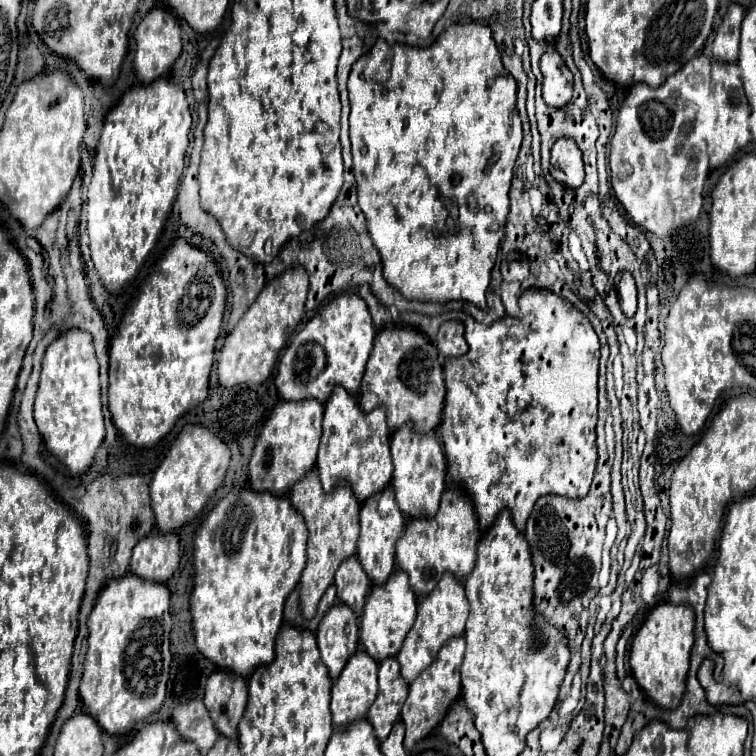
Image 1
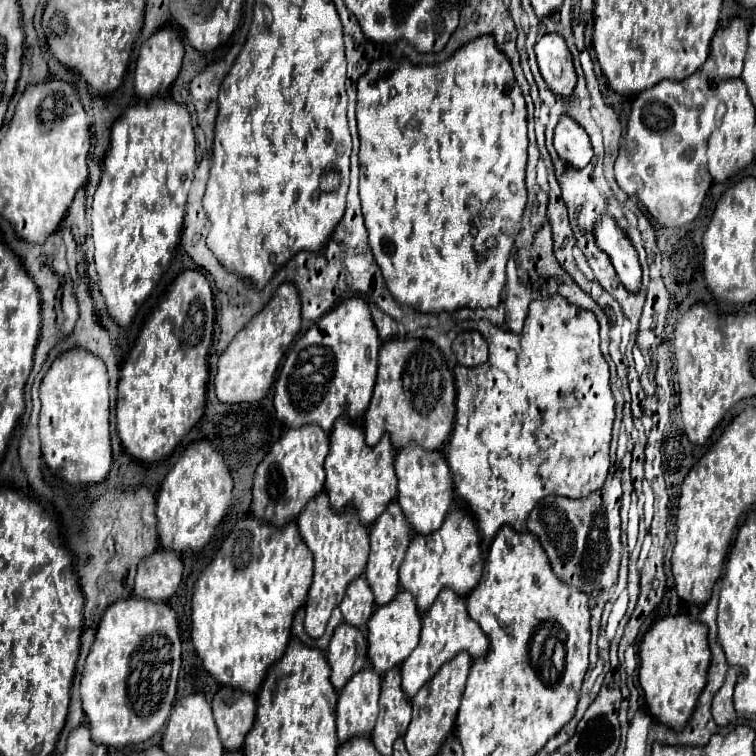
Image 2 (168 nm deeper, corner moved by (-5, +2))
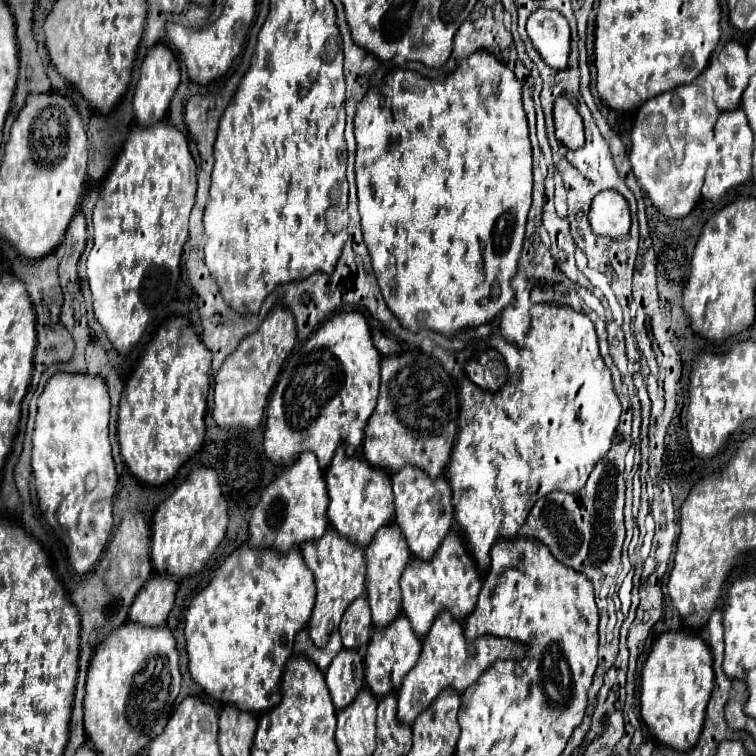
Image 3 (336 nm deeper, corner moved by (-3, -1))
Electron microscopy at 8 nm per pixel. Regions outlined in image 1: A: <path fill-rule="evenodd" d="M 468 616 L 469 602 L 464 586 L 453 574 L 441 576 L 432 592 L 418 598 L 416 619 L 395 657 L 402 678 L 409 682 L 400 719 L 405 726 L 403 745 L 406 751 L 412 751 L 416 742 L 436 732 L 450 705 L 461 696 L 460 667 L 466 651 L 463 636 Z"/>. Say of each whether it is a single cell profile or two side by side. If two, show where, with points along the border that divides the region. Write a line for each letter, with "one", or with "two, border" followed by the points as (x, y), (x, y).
A: two, border (462, 636), (452, 637), (437, 652), (433, 660), (409, 682)

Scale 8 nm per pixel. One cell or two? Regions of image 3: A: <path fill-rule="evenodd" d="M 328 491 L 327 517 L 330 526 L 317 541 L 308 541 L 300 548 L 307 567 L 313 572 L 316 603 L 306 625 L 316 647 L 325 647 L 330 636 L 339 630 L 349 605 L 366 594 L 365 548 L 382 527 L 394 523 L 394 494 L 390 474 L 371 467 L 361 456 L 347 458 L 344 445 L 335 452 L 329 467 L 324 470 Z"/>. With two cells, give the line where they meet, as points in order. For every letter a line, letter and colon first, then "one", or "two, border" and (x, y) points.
A: two, border (330, 526), (344, 538), (364, 548)

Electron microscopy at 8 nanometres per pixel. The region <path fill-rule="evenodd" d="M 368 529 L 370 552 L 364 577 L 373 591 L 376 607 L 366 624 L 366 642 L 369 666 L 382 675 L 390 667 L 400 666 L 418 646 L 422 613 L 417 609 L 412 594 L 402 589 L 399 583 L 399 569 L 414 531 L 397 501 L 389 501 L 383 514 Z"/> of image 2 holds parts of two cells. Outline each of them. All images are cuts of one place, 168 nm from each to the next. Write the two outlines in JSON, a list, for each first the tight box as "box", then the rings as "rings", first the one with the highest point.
[{"box":[364,500,414,606],"rings":[[[396,500],[389,501],[383,514],[373,521],[368,529],[370,533],[370,552],[364,577],[367,579],[371,591],[373,591],[375,605],[384,606],[401,589],[399,569],[414,531],[412,531],[412,526],[409,525],[405,514],[402,514],[401,506]]]},{"box":[366,589,422,674],"rings":[[[400,589],[394,598],[384,606],[376,606],[375,611],[366,624],[366,642],[368,643],[369,666],[377,674],[385,674],[390,667],[400,666],[408,658],[411,651],[418,646],[421,632],[422,613],[417,609],[412,594]]]}]

